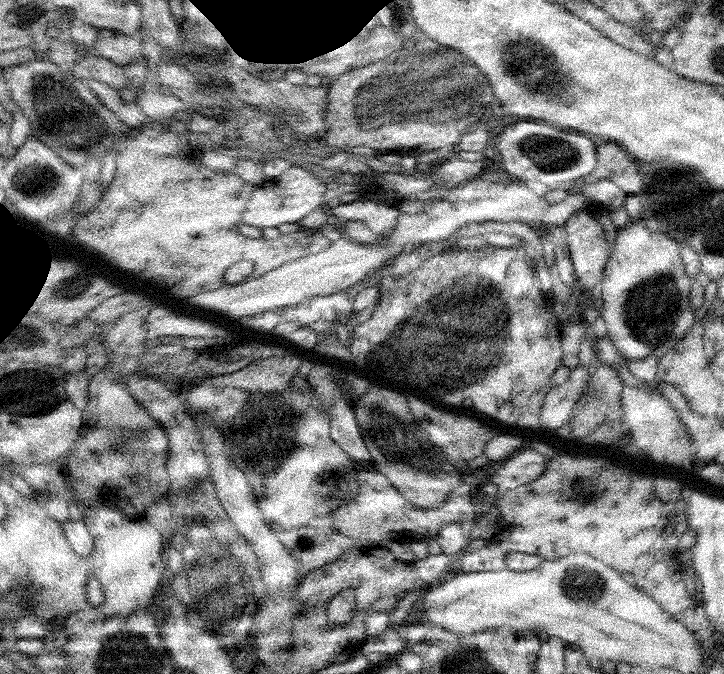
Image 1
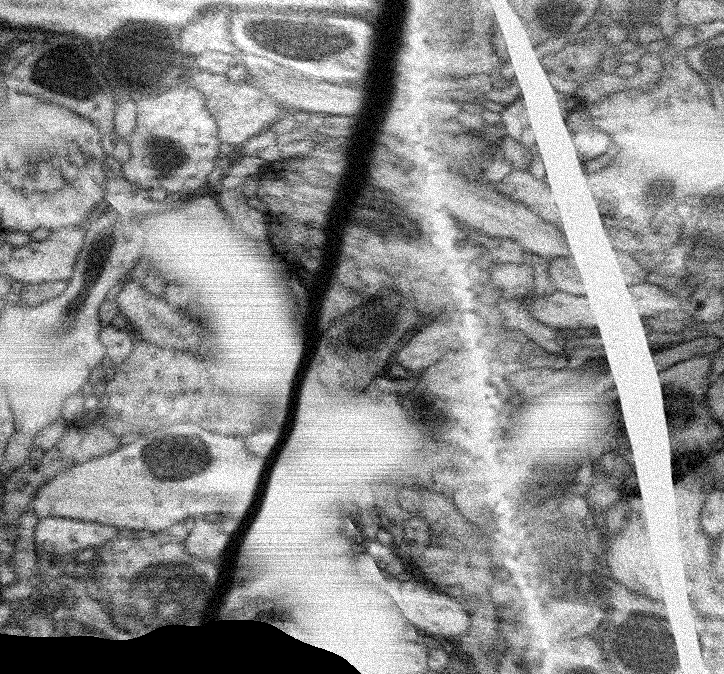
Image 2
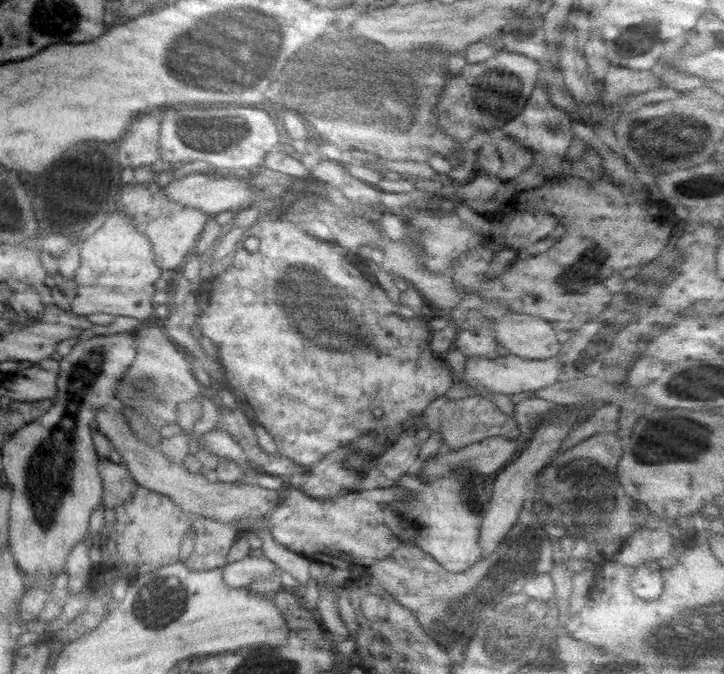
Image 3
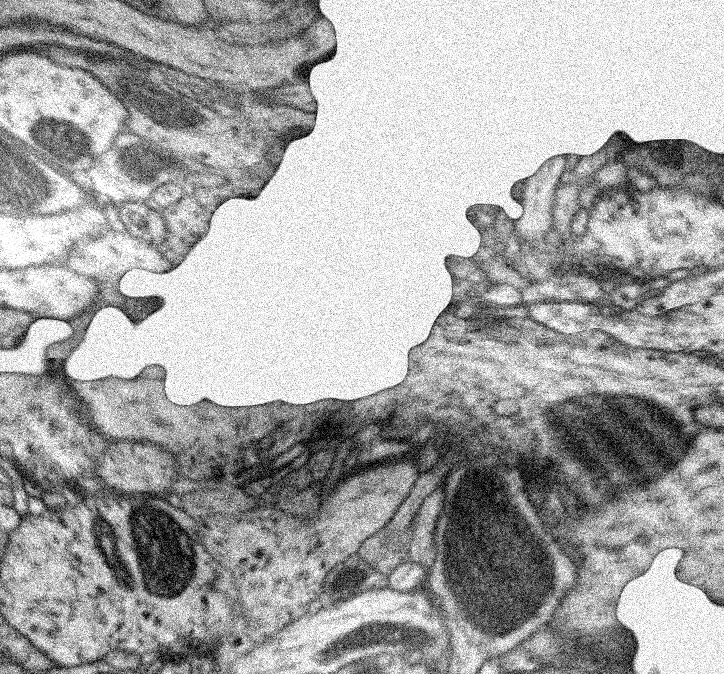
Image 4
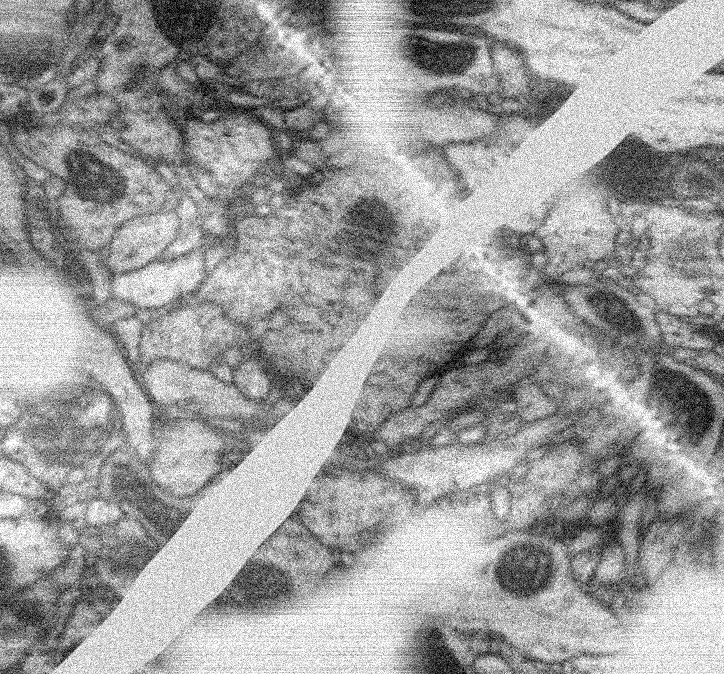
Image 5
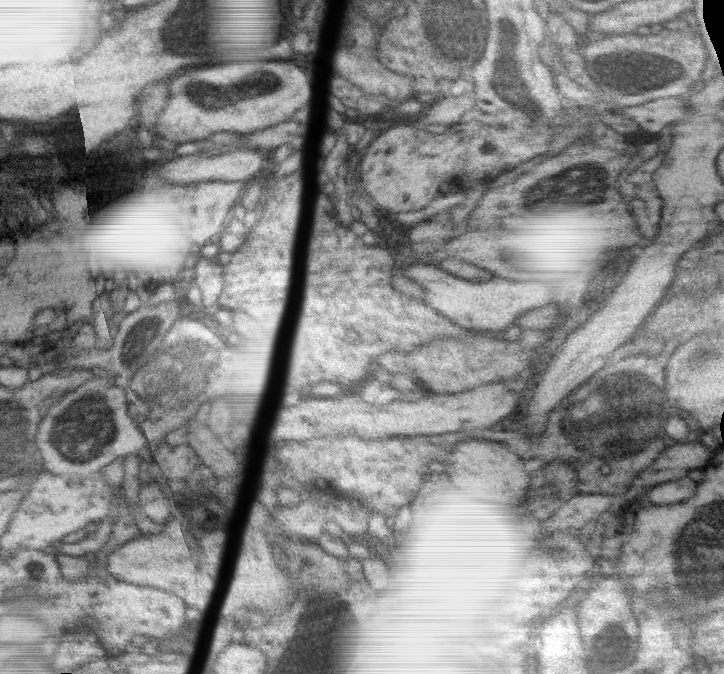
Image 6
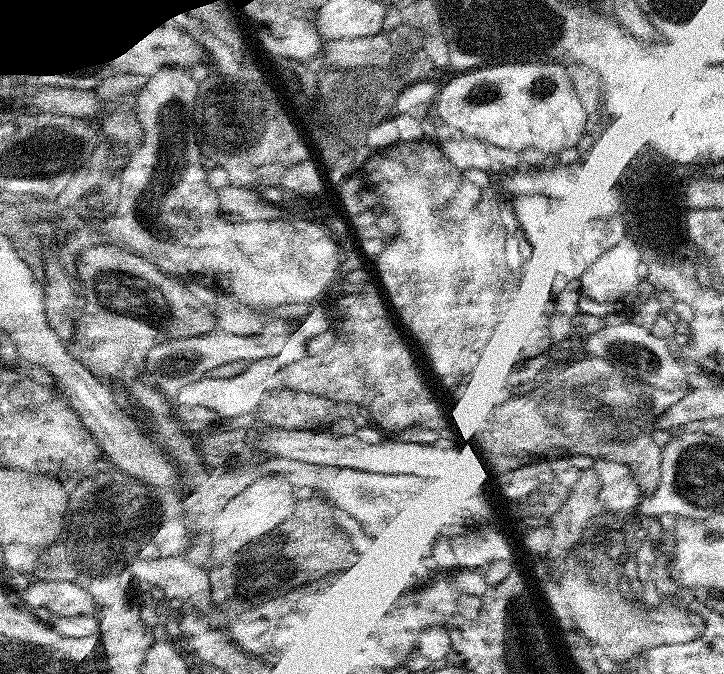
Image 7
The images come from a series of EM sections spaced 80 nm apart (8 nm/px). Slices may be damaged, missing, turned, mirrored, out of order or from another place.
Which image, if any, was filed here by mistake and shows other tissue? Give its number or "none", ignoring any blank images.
4

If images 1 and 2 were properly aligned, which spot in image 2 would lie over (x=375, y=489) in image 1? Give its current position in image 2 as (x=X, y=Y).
(x=386, y=399)

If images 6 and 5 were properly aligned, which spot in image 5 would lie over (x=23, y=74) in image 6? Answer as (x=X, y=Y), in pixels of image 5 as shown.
(x=672, y=107)

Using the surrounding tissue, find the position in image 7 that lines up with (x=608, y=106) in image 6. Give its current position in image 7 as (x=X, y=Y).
(x=75, y=196)

